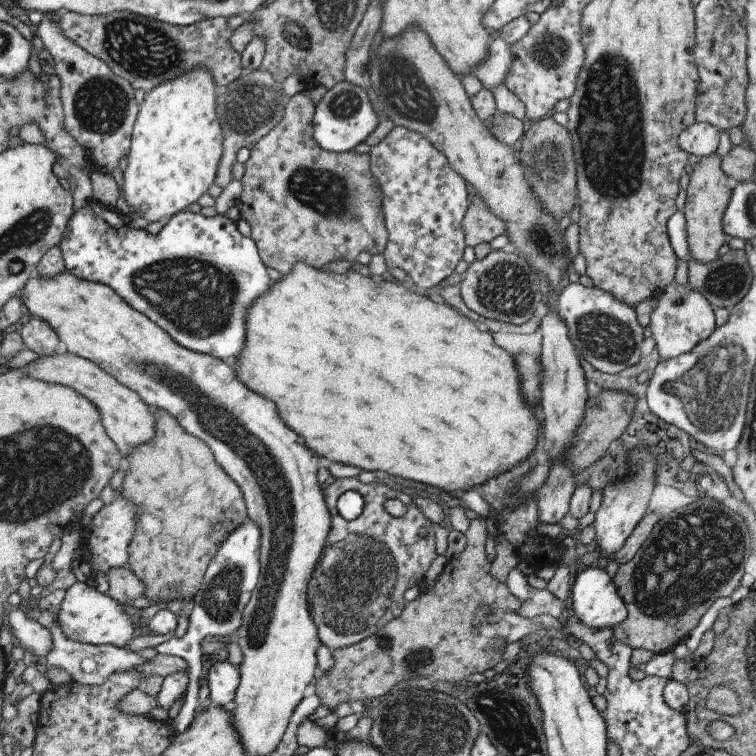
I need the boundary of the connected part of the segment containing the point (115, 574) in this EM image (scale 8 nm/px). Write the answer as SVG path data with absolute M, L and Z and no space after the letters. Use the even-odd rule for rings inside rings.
M128 566L112 569L106 579L109 582L109 595L116 602L130 604L130 600L143 596L144 583Z

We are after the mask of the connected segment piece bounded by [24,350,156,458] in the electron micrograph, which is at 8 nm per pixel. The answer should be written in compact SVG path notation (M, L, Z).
M61 350L53 355L41 355L24 368L29 377L64 385L84 395L99 410L101 423L124 458L138 445L153 441L156 424L154 412L136 391L120 384L120 381L102 370L95 362Z

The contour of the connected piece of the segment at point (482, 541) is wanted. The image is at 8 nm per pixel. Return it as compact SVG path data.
M482 516L470 519L470 528L466 530L466 548L460 556L447 560L438 580L431 588L421 588L419 598L405 603L402 614L379 628L375 633L356 644L332 650L334 667L315 682L315 694L321 698L321 705L335 710L340 702L378 700L391 692L394 684L410 677L423 676L434 680L462 683L470 674L484 672L493 668L502 658L507 643L502 638L488 637L480 631L480 618L493 612L499 614L518 614L522 602L516 598L505 582L490 575L491 563L486 557L487 522Z

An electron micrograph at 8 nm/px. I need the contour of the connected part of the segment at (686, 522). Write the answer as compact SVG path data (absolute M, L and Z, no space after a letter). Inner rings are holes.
M708 496L660 519L636 554L615 574L627 615L613 628L614 638L631 649L645 648L653 653L672 650L699 625L716 598L730 597L739 587L753 538L735 509Z

